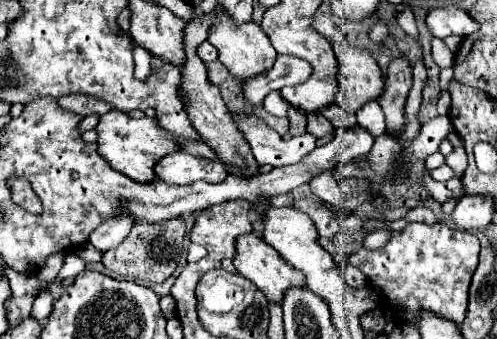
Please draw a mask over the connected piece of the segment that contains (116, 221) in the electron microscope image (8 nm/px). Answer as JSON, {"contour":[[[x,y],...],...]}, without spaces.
{"contour":[[[120,216],[120,218],[110,218],[108,222],[104,222],[100,228],[96,228],[90,236],[90,244],[104,252],[110,248],[116,248],[122,244],[122,240],[130,234],[134,222],[128,216]]]}

